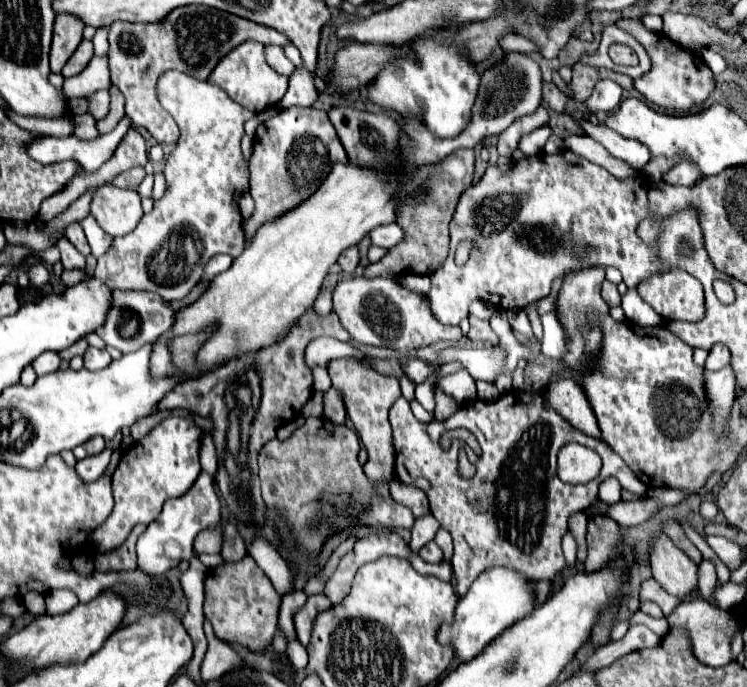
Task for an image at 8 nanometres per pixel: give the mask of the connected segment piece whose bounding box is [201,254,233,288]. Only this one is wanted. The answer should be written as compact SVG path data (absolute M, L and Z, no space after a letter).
M225 254L213 256L213 258L207 262L207 266L205 266L205 272L203 272L203 276L201 276L201 284L205 284L205 288L207 288L217 274L225 272L225 270L231 266L231 262L233 262L233 258L231 258L231 256L225 256Z

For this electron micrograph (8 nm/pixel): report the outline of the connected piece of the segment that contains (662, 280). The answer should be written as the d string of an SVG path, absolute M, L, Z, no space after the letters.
M683 270L651 276L637 286L637 294L665 320L697 322L705 314L701 282Z

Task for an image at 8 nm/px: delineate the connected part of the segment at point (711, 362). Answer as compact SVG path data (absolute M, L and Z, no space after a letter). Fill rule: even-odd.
M715 344L715 346L709 350L709 358L707 358L705 368L707 368L707 370L721 370L721 368L725 368L725 366L729 364L729 358L731 358L729 350L727 350L723 344Z

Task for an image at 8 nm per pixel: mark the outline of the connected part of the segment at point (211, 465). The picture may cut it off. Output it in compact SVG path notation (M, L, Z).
M205 432L205 440L203 440L203 446L201 446L201 468L211 476L215 478L215 472L217 472L217 452L215 452L215 444L211 440L211 434Z

